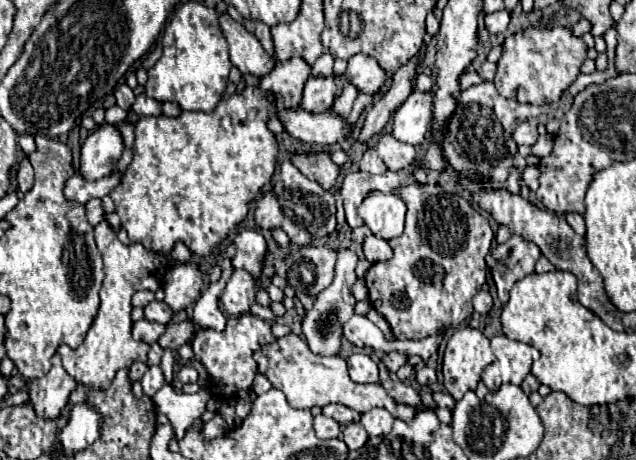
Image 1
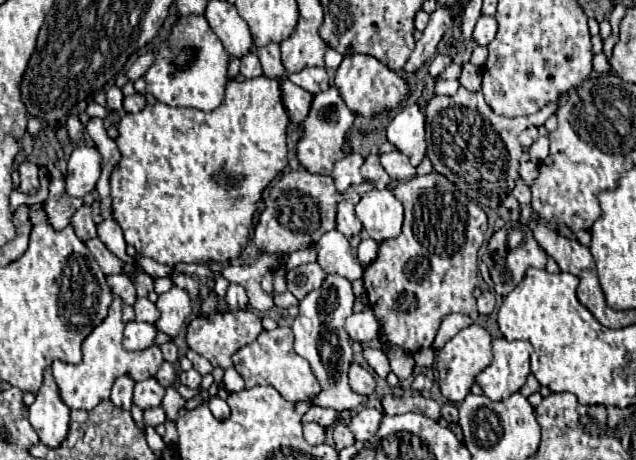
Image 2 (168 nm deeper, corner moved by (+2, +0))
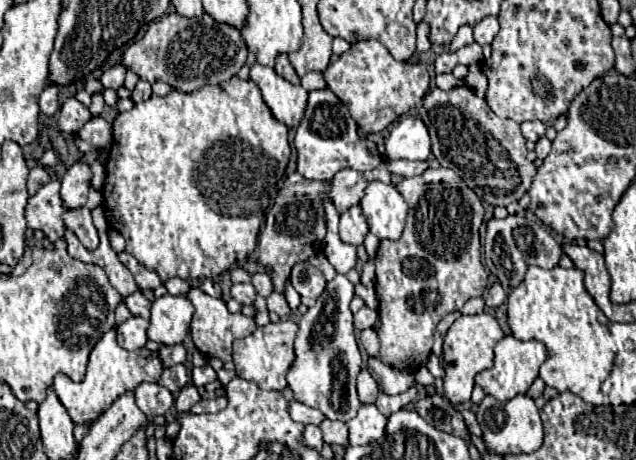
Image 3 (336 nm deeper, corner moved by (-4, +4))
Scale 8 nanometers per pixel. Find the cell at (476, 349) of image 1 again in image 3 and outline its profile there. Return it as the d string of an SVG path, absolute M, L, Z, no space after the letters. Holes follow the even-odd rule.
M476 314L476 316L460 316L448 330L444 338L444 396L452 404L462 404L470 400L474 388L474 376L494 364L494 346L502 338L502 330L494 316Z

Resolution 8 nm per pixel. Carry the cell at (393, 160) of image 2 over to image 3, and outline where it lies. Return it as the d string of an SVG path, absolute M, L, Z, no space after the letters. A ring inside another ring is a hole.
M388 160L388 170L404 178L418 176L428 168L428 162L410 162L410 160Z

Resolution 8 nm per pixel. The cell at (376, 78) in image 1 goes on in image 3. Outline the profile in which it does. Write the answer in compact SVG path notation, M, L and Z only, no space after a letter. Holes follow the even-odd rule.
M362 40L362 42L352 44L348 52L344 52L340 58L336 58L324 70L324 80L326 80L328 88L348 106L350 114L354 116L360 130L364 130L364 132L380 132L380 130L384 130L396 118L400 118L410 108L414 108L424 98L424 94L428 90L428 70L424 66L420 66L420 64L394 60L390 56L390 52L378 40Z

